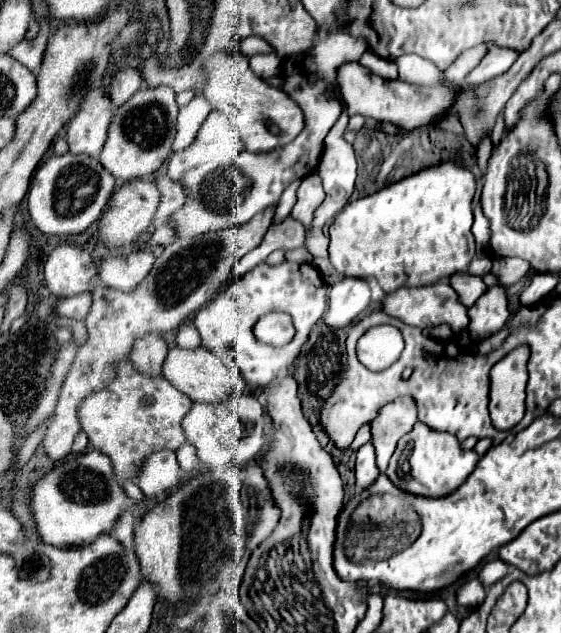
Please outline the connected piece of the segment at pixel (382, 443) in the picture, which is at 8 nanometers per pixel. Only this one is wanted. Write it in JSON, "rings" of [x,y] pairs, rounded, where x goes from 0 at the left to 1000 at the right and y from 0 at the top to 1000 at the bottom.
{"rings":[[[708,629],[679,645],[676,657],[665,664],[661,673],[661,701],[668,705],[676,746],[686,746],[711,692],[725,686],[725,679],[733,679],[740,667],[743,667],[743,648],[733,629]]]}

